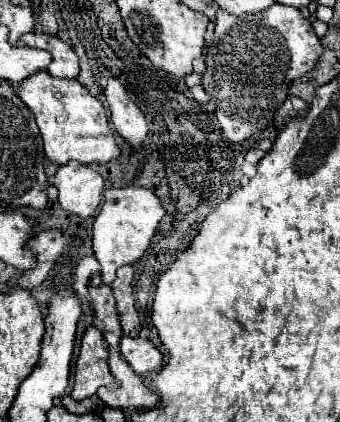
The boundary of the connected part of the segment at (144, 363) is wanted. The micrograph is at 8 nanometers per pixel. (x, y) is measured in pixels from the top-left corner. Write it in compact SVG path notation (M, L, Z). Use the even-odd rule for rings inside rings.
M123 337L119 351L139 375L153 373L163 367L163 353L149 339Z

